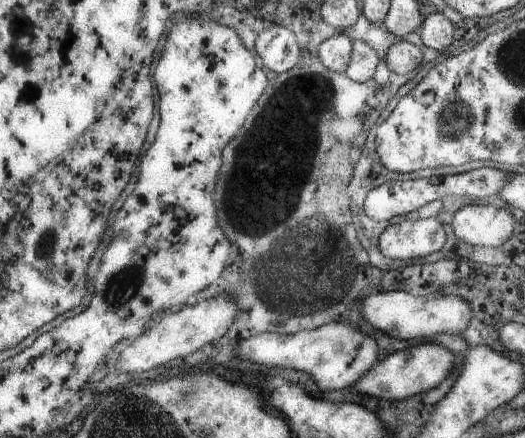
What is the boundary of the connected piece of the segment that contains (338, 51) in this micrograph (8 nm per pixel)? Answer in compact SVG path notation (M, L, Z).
M343 32L324 39L317 46L317 57L319 57L319 61L323 63L323 67L326 67L329 71L338 71L341 73L341 71L345 71L345 68L348 66L348 61L351 57L351 49L352 40L346 36L346 32Z

